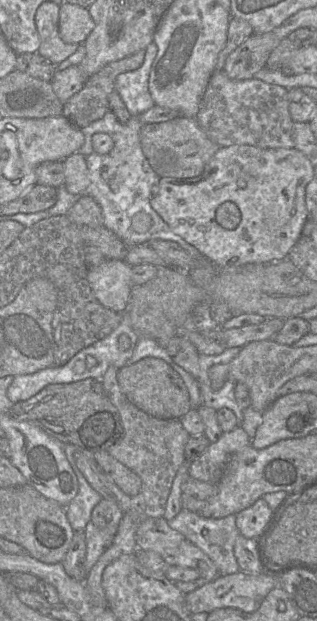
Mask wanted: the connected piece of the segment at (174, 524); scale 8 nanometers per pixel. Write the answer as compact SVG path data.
M187 509L167 524L185 539L199 547L215 564L219 575L240 571L234 555L234 543L240 535L236 527L236 514L224 518L205 518Z

